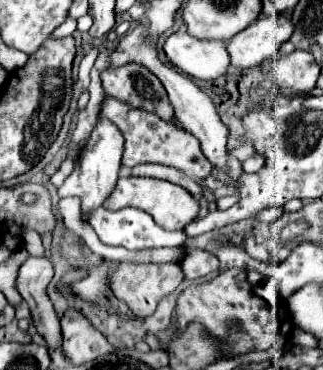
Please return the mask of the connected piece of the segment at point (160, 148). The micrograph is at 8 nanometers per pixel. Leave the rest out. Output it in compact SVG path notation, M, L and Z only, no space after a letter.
M105 97L99 115L113 121L121 129L121 133L125 137L125 151L123 151L123 165L125 167L135 167L139 163L161 163L161 165L181 169L193 179L209 177L211 163L203 155L197 137L193 137L189 131L159 119L155 113L149 113L145 109L135 109L119 99L113 99L113 97Z

